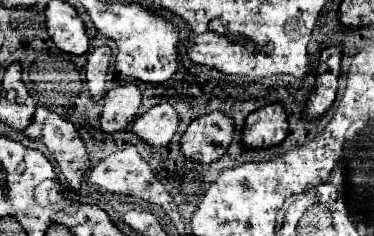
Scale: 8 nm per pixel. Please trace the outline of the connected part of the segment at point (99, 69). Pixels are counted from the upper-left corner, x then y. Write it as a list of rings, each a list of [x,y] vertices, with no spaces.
[[[100,46],[88,56],[86,64],[86,82],[92,98],[98,102],[106,94],[106,78],[110,72],[110,62],[112,62],[112,50],[110,46]]]

